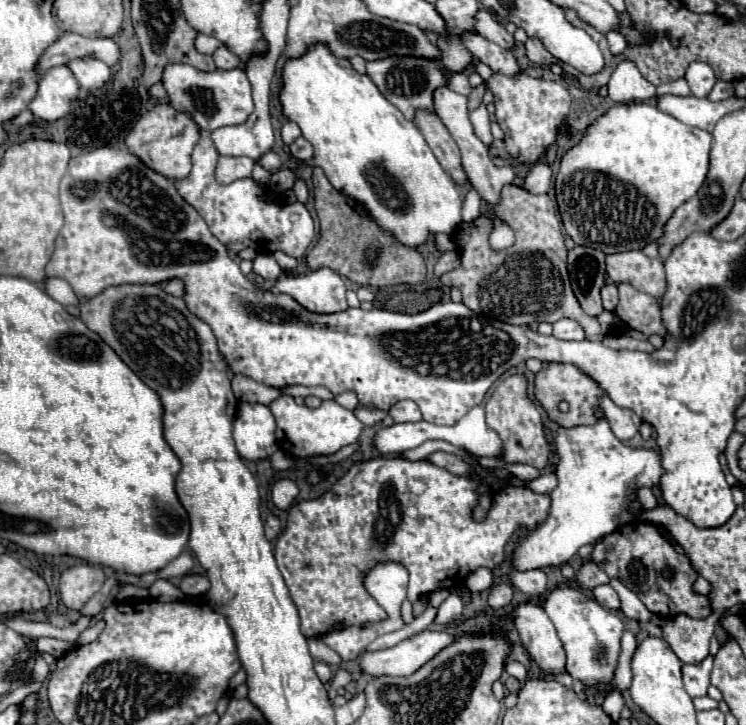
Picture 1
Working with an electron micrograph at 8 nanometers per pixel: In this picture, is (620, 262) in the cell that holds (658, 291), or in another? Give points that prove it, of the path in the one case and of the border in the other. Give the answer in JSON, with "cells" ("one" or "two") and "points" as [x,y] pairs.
{"cells":"one","points":[[638,276]]}

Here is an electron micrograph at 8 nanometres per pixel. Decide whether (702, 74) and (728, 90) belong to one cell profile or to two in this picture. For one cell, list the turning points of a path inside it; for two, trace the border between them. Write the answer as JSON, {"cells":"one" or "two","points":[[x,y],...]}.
{"cells":"two","points":[[707,98],[707,96],[710,94],[710,91],[712,91],[714,85],[718,81]]}

